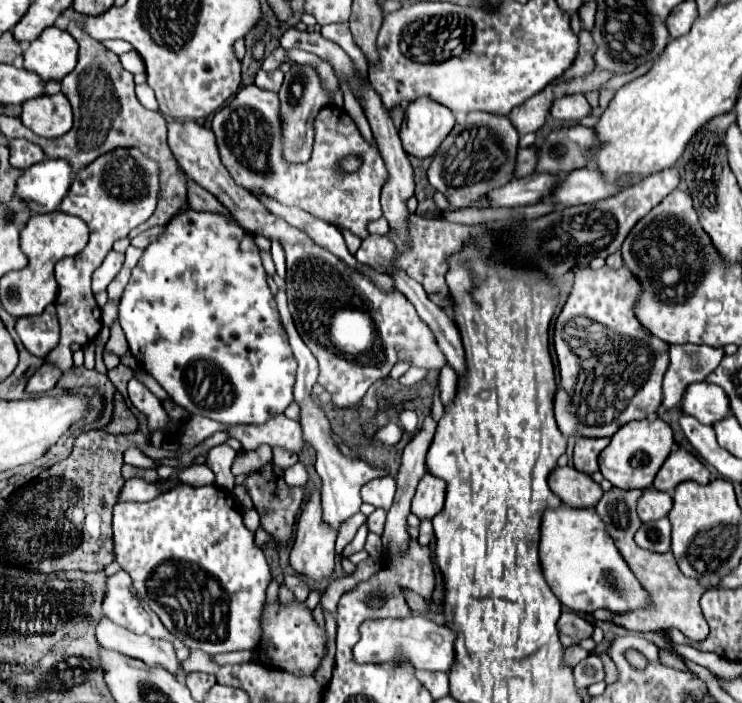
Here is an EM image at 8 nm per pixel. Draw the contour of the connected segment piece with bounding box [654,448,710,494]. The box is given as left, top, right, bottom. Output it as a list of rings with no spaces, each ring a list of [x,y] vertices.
[[[684,448],[672,450],[668,460],[662,464],[660,472],[656,474],[654,488],[670,494],[670,492],[674,492],[674,488],[680,482],[686,482],[686,480],[694,480],[698,484],[708,484],[710,472],[696,456],[692,456]]]

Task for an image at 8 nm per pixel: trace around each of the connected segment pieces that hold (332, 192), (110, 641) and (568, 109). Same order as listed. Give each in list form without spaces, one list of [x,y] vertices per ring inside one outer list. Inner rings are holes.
[[[254,84],[244,86],[224,108],[212,118],[212,132],[222,164],[234,178],[234,182],[248,192],[272,198],[284,206],[298,206],[320,220],[334,226],[348,228],[360,238],[366,238],[366,224],[382,216],[380,188],[388,180],[388,170],[376,146],[366,142],[344,108],[326,106],[314,120],[314,150],[308,162],[288,164],[282,158],[282,124],[278,94],[256,88]],[[346,156],[362,160],[360,170],[340,172],[338,164]]]
[[[102,620],[96,624],[96,638],[108,650],[116,650],[124,656],[138,658],[148,666],[162,666],[168,672],[176,674],[176,678],[184,678],[184,670],[180,668],[180,660],[176,658],[174,644],[168,640],[138,636],[114,624],[112,620]]]
[[[572,94],[572,96],[562,96],[558,98],[554,104],[552,104],[552,110],[550,114],[556,118],[556,120],[572,120],[572,122],[578,122],[582,120],[584,116],[590,114],[590,104],[586,102],[584,94]]]

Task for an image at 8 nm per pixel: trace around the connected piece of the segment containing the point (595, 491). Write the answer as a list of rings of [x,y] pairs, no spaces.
[[[570,466],[556,468],[550,474],[548,484],[552,492],[570,508],[594,508],[602,496],[600,484]]]

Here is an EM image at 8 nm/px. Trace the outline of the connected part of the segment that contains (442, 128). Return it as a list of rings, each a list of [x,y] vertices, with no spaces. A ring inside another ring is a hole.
[[[422,96],[408,104],[400,126],[400,140],[404,150],[416,158],[434,156],[442,140],[454,126],[454,114],[450,108]]]

